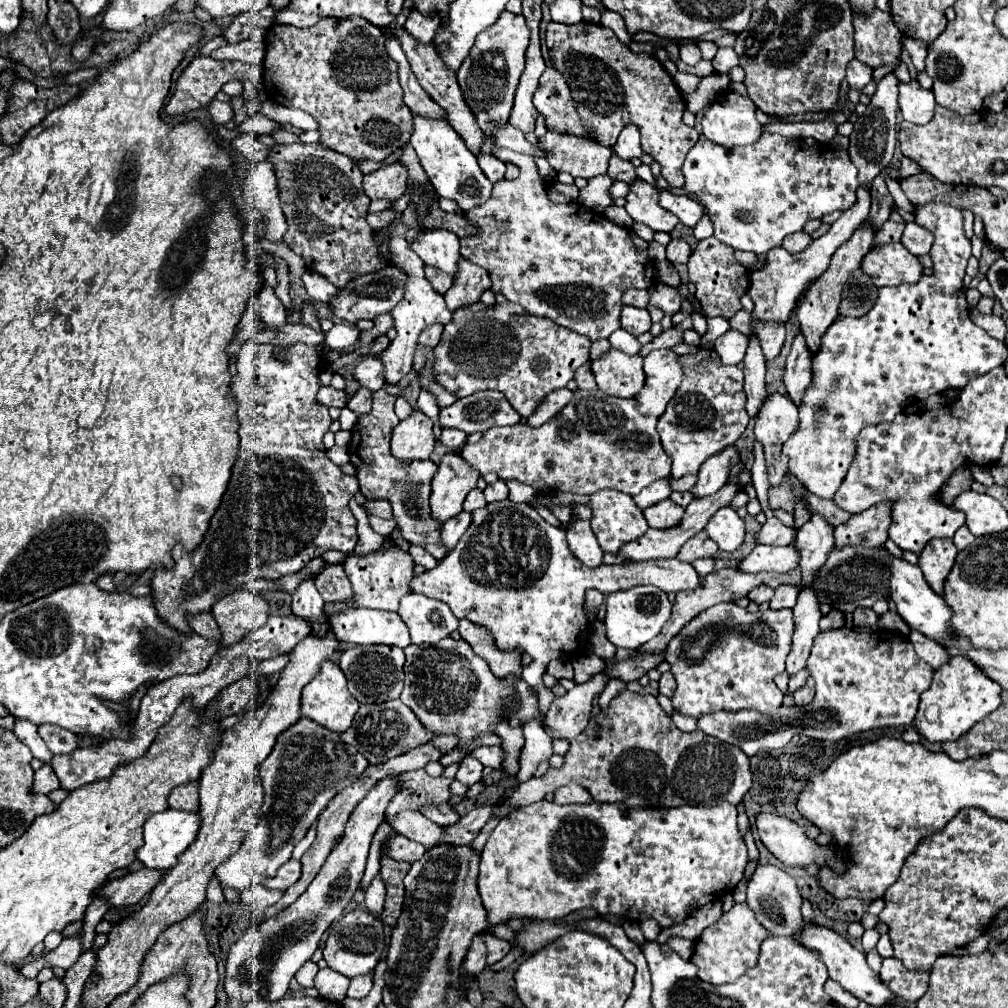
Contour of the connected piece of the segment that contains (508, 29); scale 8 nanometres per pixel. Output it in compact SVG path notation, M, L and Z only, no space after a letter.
M502 12L500 20L496 20L496 24L488 28L488 32L480 34L480 40L476 40L476 44L472 46L472 56L468 56L468 60L464 60L464 64L456 72L456 80L460 84L462 96L484 134L484 144L482 144L484 152L492 150L494 126L498 128L508 122L514 92L516 92L520 74L524 72L524 66L526 66L528 38L530 38L530 30L526 26L524 16Z

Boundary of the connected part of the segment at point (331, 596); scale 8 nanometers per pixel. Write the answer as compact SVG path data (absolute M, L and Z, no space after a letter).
M328 564L314 580L320 596L324 602L344 602L352 600L354 592L350 586L350 580L344 574L342 564Z

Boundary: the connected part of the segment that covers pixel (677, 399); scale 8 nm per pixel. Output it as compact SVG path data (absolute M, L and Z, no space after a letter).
M700 346L696 354L686 354L680 356L678 360L684 372L684 380L678 386L672 400L668 402L666 412L660 416L656 424L664 452L672 458L672 472L670 472L672 478L680 478L684 474L696 474L706 458L726 450L728 446L734 446L750 422L748 414L744 412L744 390L742 390L744 372L738 366L724 366L720 362L720 356L712 348L704 348L704 346Z

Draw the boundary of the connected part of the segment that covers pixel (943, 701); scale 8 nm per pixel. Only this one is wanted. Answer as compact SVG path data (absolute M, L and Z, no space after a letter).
M954 656L934 672L930 688L920 694L920 706L914 718L914 726L918 734L928 742L958 740L978 720L1000 706L1000 690L1002 688L998 684L992 684L988 676L976 672L976 666L968 658Z

